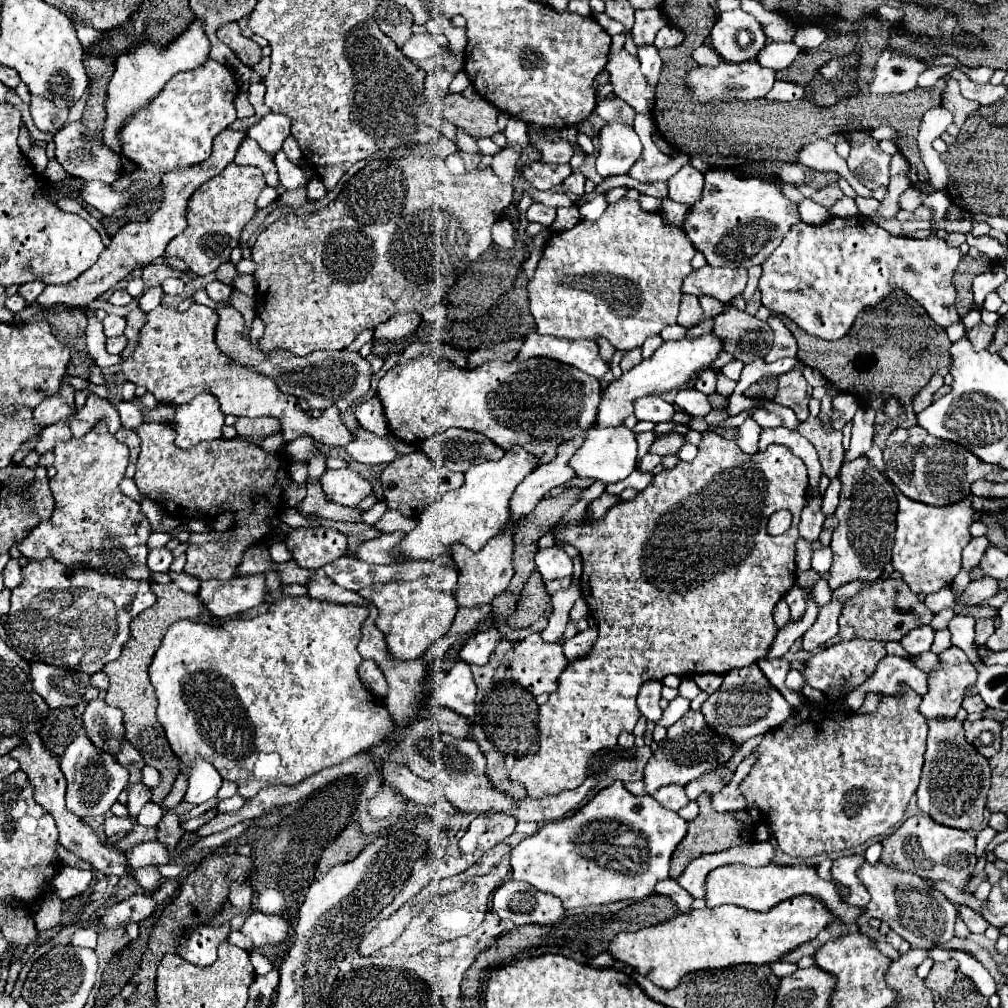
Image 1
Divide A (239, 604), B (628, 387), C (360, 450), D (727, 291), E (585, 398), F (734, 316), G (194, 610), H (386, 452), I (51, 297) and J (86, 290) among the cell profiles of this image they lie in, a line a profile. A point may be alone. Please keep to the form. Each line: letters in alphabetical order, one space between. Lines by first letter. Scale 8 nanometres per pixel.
A
B
C H
D
E
F
G
I J

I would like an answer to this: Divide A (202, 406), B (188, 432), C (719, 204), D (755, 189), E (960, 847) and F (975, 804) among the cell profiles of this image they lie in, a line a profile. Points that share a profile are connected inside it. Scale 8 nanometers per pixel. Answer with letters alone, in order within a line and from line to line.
A B
C D
E
F

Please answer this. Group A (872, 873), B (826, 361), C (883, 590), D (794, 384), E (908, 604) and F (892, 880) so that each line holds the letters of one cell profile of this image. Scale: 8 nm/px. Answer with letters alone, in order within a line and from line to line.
A F
B
C E
D

